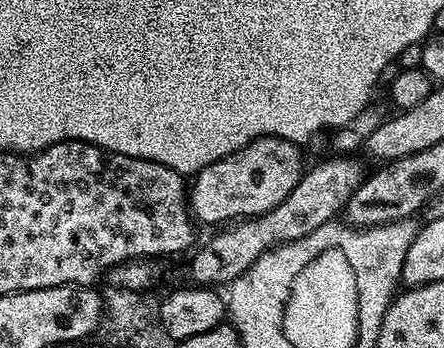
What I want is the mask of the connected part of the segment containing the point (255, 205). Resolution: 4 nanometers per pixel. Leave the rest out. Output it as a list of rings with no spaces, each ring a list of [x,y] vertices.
[[[256,138],[231,156],[203,168],[192,179],[187,190],[192,217],[198,223],[206,222],[213,226],[216,222],[228,223],[230,220],[255,218],[258,214],[271,212],[283,204],[301,183],[301,176],[307,169],[307,163],[301,159],[301,150],[298,143],[282,138]]]

